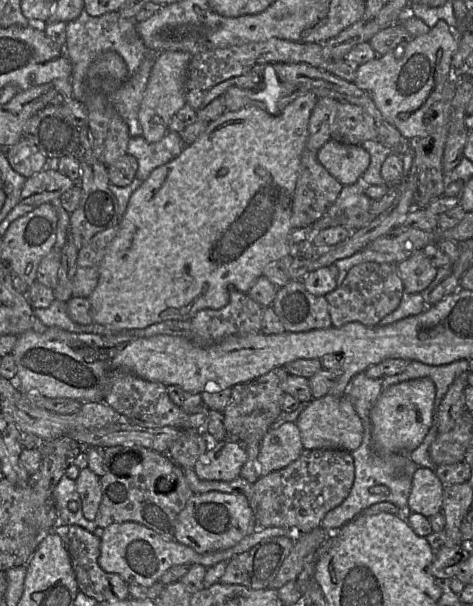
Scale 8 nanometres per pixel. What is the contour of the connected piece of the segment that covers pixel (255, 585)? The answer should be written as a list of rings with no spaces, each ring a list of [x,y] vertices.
[[[273,536],[227,562],[219,583],[253,590],[269,588],[283,561],[294,546],[294,538]]]

